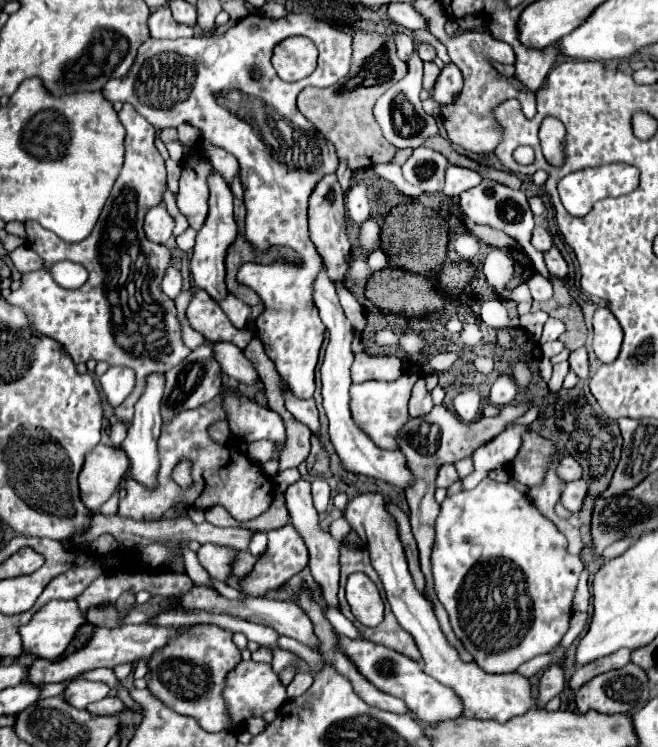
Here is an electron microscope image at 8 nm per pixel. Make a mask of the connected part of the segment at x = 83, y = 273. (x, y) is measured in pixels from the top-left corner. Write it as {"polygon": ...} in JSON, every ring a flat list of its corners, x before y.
{"polygon":[[60,261,56,265,52,265,52,277,58,279,88,279,88,271,72,261]]}

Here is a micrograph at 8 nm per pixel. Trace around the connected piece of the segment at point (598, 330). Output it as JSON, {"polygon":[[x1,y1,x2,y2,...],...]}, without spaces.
{"polygon":[[600,307,594,313,592,325,594,325,592,349,594,349,596,357,602,363,612,363,618,357,620,345,622,345,620,323,616,321,616,317,612,315,612,311,608,307]]}

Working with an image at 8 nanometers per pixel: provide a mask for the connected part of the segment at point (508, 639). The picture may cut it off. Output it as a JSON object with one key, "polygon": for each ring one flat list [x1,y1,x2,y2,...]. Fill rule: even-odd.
{"polygon":[[486,477,478,487,448,495,440,503,432,551,434,589,450,615,456,637,486,673,516,671,522,663,542,653,554,653,554,659,562,657,564,649,558,643,568,629,572,597,582,569,580,557,568,553,566,537,556,525,542,517,528,497,508,483,496,483]]}

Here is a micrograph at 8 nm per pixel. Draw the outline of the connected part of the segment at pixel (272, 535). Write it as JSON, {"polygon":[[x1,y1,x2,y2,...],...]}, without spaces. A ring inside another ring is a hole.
{"polygon":[[284,525,282,529,268,531,268,547,262,557,258,557,252,573,248,577,242,577,240,589,248,597,264,597,268,591,280,589,286,581,290,581,296,573,300,573,308,565,308,547,304,545,304,539,294,529,294,525]]}

